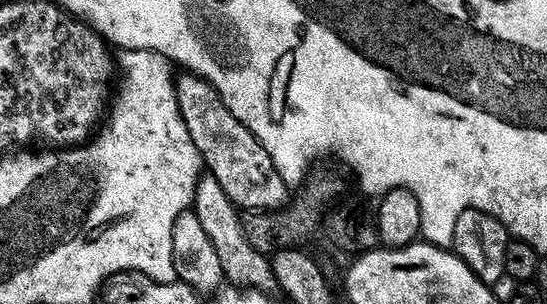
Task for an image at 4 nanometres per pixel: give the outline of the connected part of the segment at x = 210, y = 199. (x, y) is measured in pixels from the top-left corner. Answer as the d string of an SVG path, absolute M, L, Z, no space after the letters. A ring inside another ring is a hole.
M200 176L193 212L201 219L201 225L205 227L213 247L217 249L217 259L221 259L223 275L228 282L238 283L243 287L267 287L267 284L270 286L274 282L270 260L264 254L258 253L249 243L249 239L245 239L240 210L231 202L229 195L225 195L225 190L215 177Z

